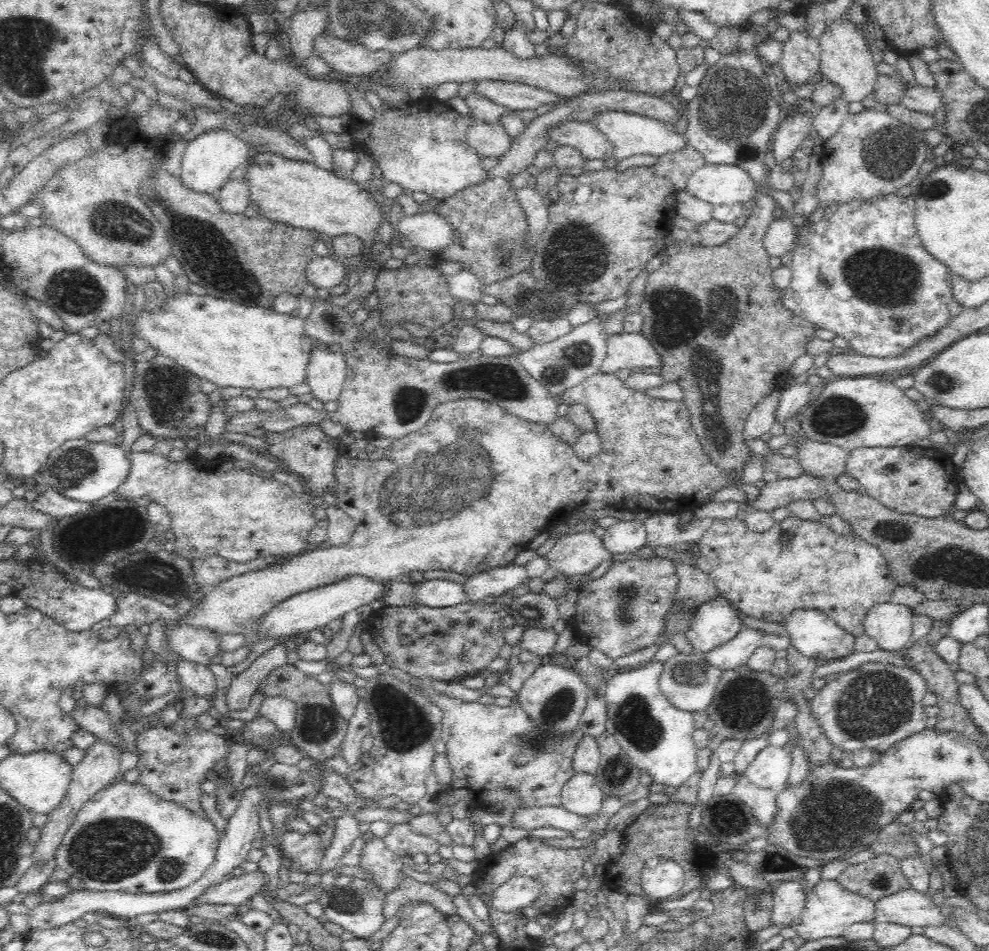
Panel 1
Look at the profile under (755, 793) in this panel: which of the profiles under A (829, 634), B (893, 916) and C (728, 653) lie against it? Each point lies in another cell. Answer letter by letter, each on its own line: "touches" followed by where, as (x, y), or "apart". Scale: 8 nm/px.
A: apart
B: apart
C: apart

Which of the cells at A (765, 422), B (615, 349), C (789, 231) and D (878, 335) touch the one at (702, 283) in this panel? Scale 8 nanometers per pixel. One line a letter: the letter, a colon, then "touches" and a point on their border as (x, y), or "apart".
A: touches (751, 409)
B: touches (653, 347)
C: touches (764, 239)
D: touches (797, 314)

